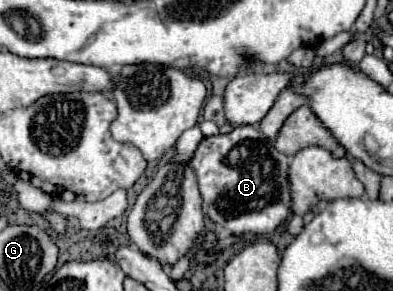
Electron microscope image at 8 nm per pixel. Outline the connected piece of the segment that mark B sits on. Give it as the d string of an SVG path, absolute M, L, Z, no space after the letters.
M237 126L229 134L203 138L189 166L197 176L203 214L231 234L267 236L289 216L289 156L271 146L255 126Z

